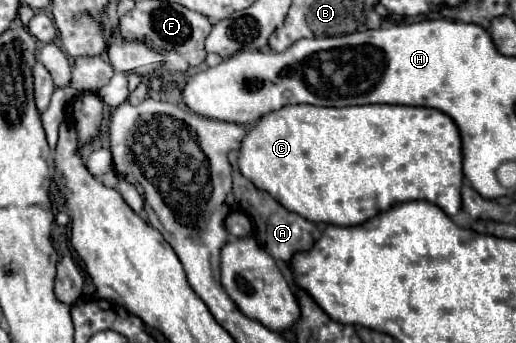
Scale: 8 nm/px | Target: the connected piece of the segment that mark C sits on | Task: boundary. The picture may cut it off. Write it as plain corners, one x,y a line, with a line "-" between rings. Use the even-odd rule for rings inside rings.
287,105
263,115
241,139
239,147
239,171
245,179
249,179
257,189
267,191
271,197
275,197
285,209
299,213
307,221
313,223
329,223
329,225
361,225
369,221
371,217
391,209
393,205
407,203
407,201
429,201
437,207
441,207
449,217
457,215
461,209
461,183
463,183
463,171
461,171
461,137
457,131
457,125
453,119
437,109
427,107
405,107
405,105
363,105
349,107
321,107
315,105

